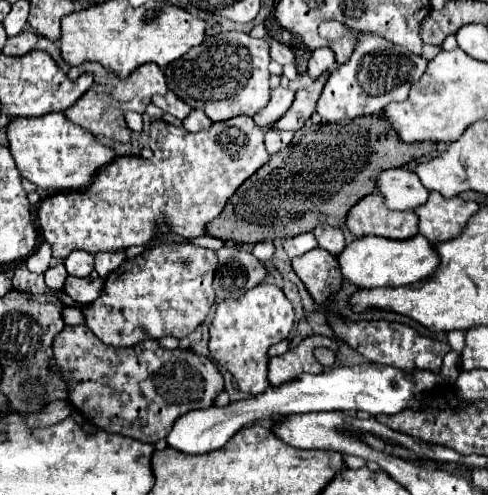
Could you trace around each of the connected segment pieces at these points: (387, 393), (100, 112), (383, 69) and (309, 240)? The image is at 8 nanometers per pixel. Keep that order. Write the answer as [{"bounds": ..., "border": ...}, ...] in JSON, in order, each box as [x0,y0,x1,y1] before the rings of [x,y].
[{"bounds":[166,351,460,455],"border":[[[450,351],[444,357],[444,363],[438,373],[432,371],[400,371],[396,367],[364,363],[354,367],[338,367],[320,375],[302,375],[300,379],[280,385],[268,387],[266,393],[250,397],[246,401],[230,403],[228,407],[210,407],[200,411],[190,411],[176,419],[166,443],[188,455],[202,455],[226,445],[226,441],[244,425],[256,423],[260,419],[270,419],[274,413],[294,415],[294,413],[310,413],[310,411],[366,411],[370,415],[396,415],[404,409],[420,409],[426,405],[426,393],[436,385],[450,383],[460,375],[460,355]]]},{"bounds":[64,61,168,143],"border":[[[86,61],[84,69],[94,75],[94,83],[92,83],[90,91],[86,91],[86,95],[82,95],[82,99],[78,99],[78,103],[74,103],[74,107],[70,107],[70,109],[64,111],[64,115],[74,125],[90,131],[92,135],[104,135],[104,137],[120,141],[120,143],[130,143],[132,141],[132,131],[126,125],[124,113],[126,111],[144,113],[146,105],[152,101],[152,95],[156,95],[156,93],[166,95],[168,93],[164,73],[154,63],[146,63],[146,65],[138,67],[126,79],[118,79],[112,71],[108,71],[102,65],[92,63],[92,61]]]},{"bounds":[318,33,428,123],"border":[[[356,33],[356,37],[360,39],[352,57],[330,73],[324,91],[318,99],[318,113],[324,121],[336,123],[344,119],[356,119],[362,115],[376,115],[388,103],[404,101],[408,97],[410,85],[426,71],[428,61],[424,57],[404,51],[398,53],[398,49],[392,47],[392,43],[388,43],[380,35]]]},{"bounds":[284,233,318,259],"border":[[[302,233],[302,235],[298,235],[298,237],[284,239],[284,251],[286,251],[286,255],[288,255],[290,259],[300,257],[300,255],[312,251],[314,247],[318,247],[318,243],[316,243],[316,239],[314,239],[312,233]]]}]

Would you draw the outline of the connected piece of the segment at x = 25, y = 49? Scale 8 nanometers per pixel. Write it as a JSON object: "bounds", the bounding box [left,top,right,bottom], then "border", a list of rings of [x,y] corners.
{"bounds":[2,31,38,57],"border":[[[22,31],[20,35],[14,35],[14,37],[8,37],[2,53],[6,55],[12,55],[12,57],[22,57],[26,53],[30,53],[36,45],[38,37],[34,31]]]}

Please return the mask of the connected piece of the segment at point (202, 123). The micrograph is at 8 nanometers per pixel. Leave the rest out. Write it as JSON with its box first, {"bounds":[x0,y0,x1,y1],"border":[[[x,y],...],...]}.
{"bounds":[184,109,212,131],"border":[[[194,109],[186,119],[184,119],[184,129],[186,131],[202,131],[202,129],[208,129],[212,125],[212,121],[206,117],[204,111],[198,111]]]}

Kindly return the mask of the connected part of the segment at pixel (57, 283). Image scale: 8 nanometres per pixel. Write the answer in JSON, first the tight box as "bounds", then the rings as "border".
{"bounds":[44,265,68,289],"border":[[[56,265],[56,267],[46,269],[44,277],[46,277],[46,285],[48,285],[48,287],[52,287],[52,289],[62,289],[62,287],[64,287],[64,279],[68,277],[68,273],[66,273],[64,265]]]}

